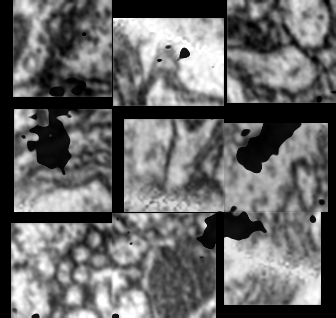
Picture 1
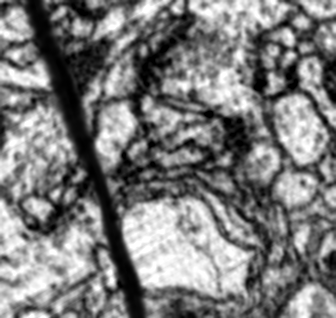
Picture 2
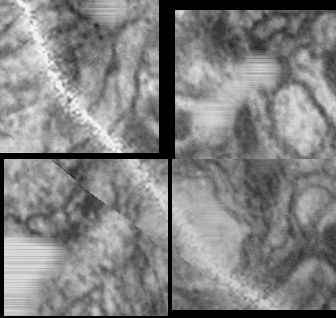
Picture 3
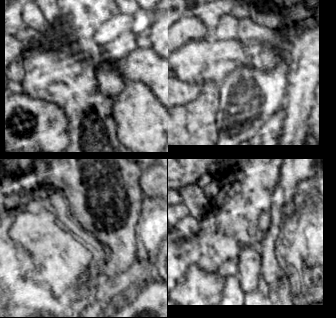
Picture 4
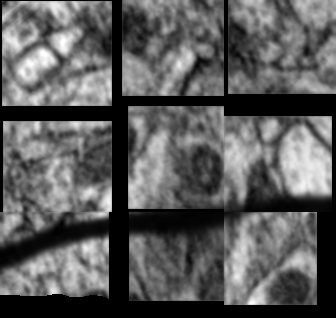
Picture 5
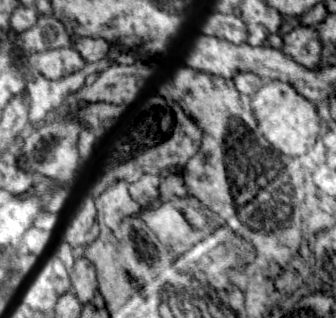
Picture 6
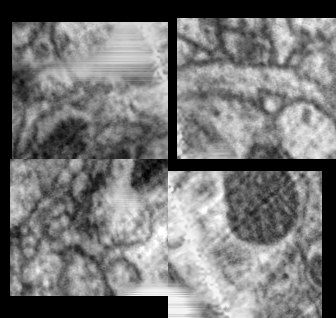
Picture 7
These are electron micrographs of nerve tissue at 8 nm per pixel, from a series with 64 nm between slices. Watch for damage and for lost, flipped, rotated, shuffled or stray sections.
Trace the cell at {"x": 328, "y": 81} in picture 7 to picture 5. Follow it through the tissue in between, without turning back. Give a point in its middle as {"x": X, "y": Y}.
{"x": 335, "y": 58}

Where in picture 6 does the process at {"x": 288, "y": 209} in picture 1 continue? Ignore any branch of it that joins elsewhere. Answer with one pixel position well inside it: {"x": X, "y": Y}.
{"x": 67, "y": 311}

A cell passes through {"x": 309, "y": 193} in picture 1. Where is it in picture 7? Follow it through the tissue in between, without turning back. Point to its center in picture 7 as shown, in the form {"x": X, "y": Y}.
{"x": 122, "y": 279}

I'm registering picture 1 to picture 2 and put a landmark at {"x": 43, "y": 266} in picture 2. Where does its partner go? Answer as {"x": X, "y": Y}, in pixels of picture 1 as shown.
{"x": 248, "y": 186}

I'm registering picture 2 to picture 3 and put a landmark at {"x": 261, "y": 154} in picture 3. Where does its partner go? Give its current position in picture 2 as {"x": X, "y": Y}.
{"x": 255, "y": 166}

